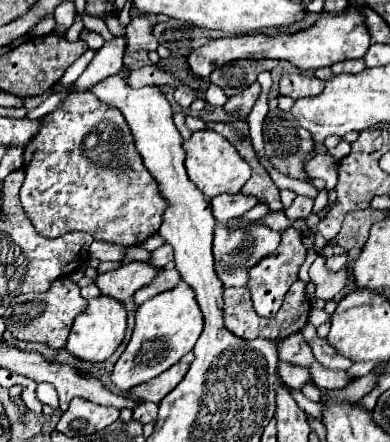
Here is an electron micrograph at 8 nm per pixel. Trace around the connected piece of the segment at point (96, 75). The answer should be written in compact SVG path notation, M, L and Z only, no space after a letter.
M126 35L120 37L112 37L110 41L104 43L102 49L98 49L98 53L94 55L94 59L90 61L90 65L86 67L86 71L78 77L78 81L72 87L74 95L80 93L88 93L94 89L96 83L100 83L102 79L114 75L120 67L122 67L122 55L126 49Z

